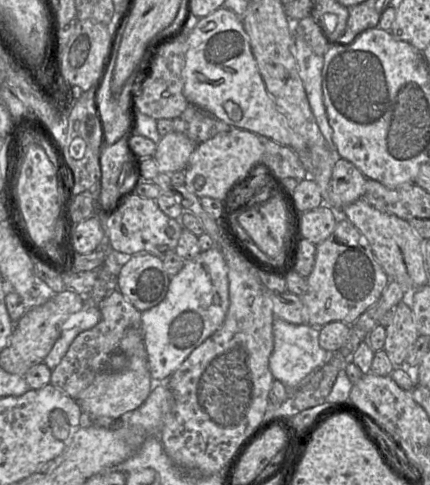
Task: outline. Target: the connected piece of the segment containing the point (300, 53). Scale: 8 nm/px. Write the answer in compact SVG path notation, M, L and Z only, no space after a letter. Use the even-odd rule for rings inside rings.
M294 35L294 57L299 76L303 82L310 108L315 116L318 127L329 148L337 152L333 142L333 130L329 124L322 91L323 56L319 56L299 36Z

